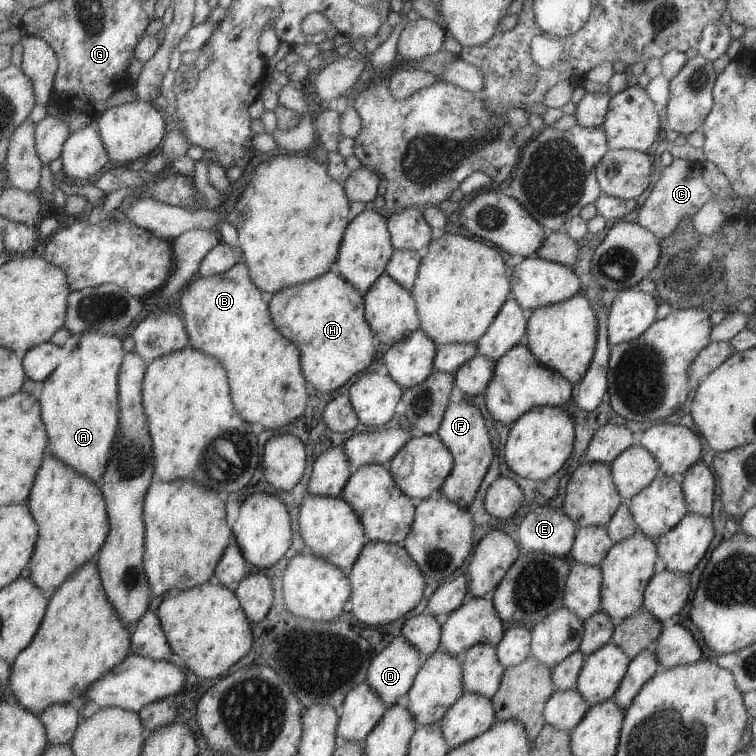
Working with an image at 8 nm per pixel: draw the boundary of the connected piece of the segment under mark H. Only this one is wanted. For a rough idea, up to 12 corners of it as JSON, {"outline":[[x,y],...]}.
{"outline":[[337,273],[271,296],[301,374],[333,392],[373,360],[362,296]]}

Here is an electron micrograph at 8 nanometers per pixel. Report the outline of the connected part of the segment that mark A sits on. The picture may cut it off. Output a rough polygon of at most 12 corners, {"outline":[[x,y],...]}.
{"outline":[[73,334],[39,402],[47,451],[96,484],[119,430],[119,336]]}

